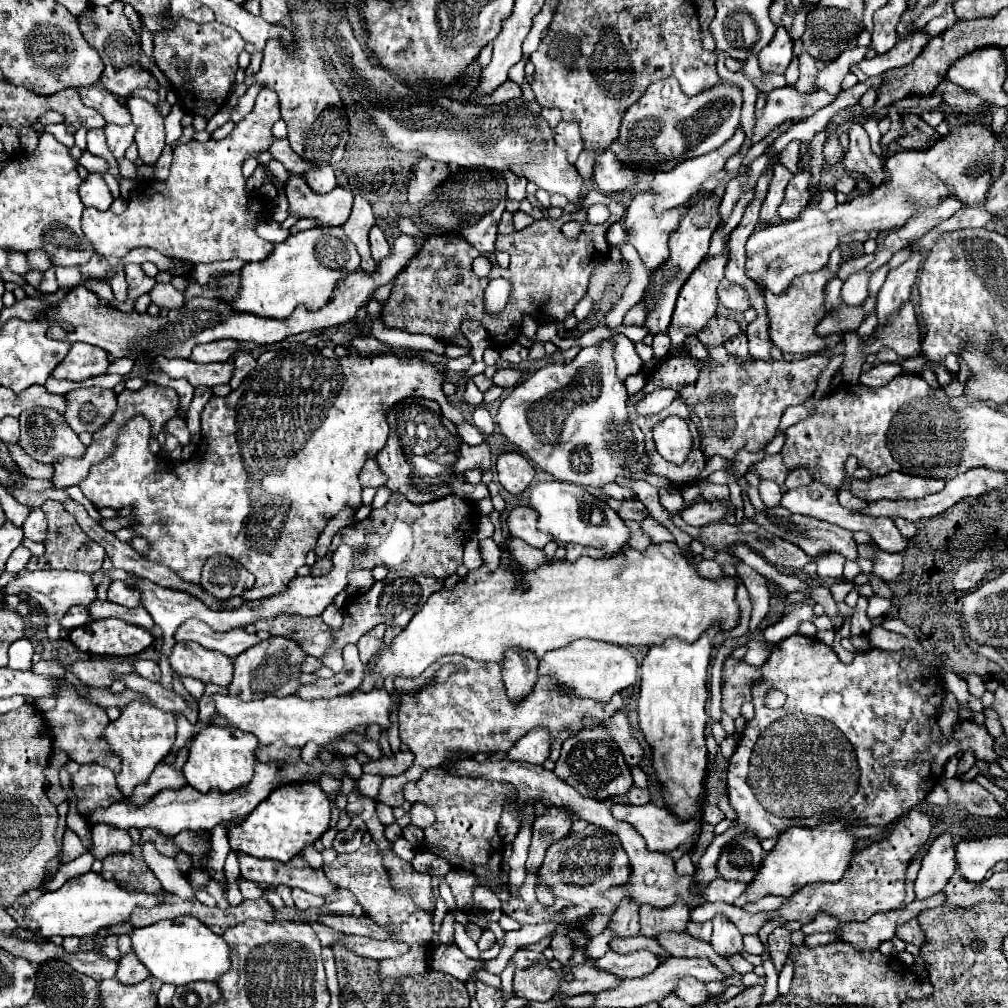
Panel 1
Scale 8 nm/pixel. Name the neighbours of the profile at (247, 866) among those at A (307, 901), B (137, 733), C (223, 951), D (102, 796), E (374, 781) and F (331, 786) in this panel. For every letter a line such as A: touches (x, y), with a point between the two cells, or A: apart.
A: touches (308, 891)
B: apart
C: apart
D: apart
E: apart
F: apart

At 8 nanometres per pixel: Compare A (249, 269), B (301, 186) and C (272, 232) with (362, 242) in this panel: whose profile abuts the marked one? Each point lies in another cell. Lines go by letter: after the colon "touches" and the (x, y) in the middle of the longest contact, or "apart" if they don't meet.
A: touches (355, 249)
B: touches (349, 210)
C: apart

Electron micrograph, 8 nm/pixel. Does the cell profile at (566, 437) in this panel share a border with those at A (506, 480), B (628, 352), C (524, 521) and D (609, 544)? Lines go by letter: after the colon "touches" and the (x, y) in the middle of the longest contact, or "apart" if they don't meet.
A: touches (526, 457)
B: touches (613, 361)
C: apart
D: touches (571, 482)

